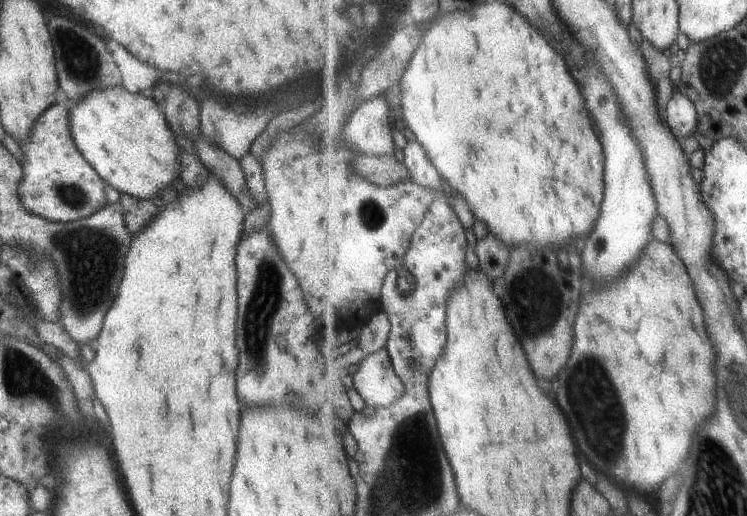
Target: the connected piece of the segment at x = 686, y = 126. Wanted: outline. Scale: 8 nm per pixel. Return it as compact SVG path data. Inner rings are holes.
M680 91L674 93L674 98L670 100L668 106L668 122L674 128L674 134L680 140L686 140L690 136L696 136L699 133L700 115L698 107L693 99L688 98Z

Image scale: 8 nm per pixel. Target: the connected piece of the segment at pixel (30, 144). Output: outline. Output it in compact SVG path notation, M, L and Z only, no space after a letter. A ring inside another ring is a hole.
M54 103L38 117L30 138L21 144L23 170L18 186L20 204L52 223L70 223L92 216L108 205L105 180L84 160L70 134L70 114L64 104Z

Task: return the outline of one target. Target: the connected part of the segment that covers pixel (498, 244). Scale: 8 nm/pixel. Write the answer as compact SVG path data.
M490 234L478 242L478 257L484 274L492 280L498 280L510 264L510 248L500 236Z

